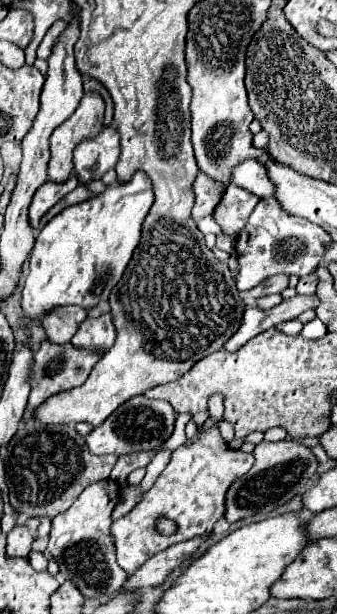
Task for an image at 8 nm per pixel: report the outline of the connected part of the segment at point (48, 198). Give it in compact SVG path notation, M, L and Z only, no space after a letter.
M71 175L69 177L69 181L65 181L65 183L51 183L51 181L47 181L45 185L41 185L39 189L37 189L37 193L33 195L33 201L31 201L31 205L29 205L29 223L31 223L31 227L33 229L39 229L39 221L41 221L41 217L57 203L57 201L61 201L69 191L73 191L77 187L77 177L75 175Z

